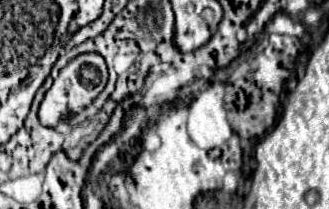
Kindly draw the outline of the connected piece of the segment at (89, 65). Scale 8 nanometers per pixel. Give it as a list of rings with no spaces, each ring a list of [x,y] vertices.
[[[100,54],[76,56],[60,70],[52,88],[44,94],[44,100],[40,102],[40,110],[38,110],[40,122],[44,126],[58,126],[58,124],[66,122],[66,116],[70,112],[80,112],[84,106],[88,106],[104,90],[106,80],[108,80],[108,70],[106,70],[106,62]]]

